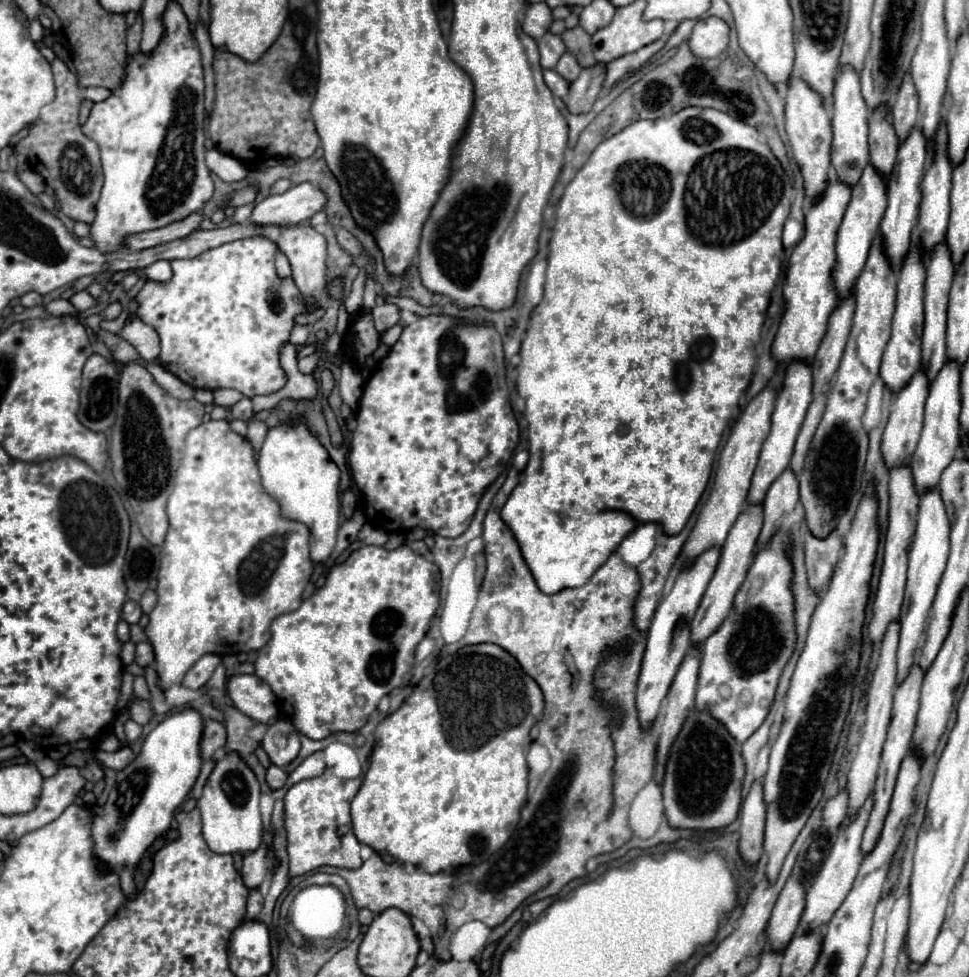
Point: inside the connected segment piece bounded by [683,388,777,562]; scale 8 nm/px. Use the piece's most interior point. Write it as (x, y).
(738, 459)

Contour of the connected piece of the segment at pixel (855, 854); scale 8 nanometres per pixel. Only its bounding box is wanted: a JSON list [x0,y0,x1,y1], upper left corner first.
[801,792,873,932]

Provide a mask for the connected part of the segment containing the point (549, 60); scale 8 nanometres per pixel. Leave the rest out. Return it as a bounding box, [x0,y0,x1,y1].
[537,32,565,68]

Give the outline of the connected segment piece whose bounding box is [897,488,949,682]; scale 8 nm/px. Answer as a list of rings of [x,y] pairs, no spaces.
[[[933,488],[921,494],[917,530],[915,530],[913,544],[909,550],[909,572],[907,572],[905,600],[901,608],[901,642],[899,642],[899,652],[897,652],[897,682],[901,682],[909,674],[909,668],[915,664],[919,642],[925,632],[927,616],[933,604],[933,594],[937,592],[937,582],[941,580],[947,558],[949,558],[949,518],[945,512],[945,504],[941,502],[939,490]]]

